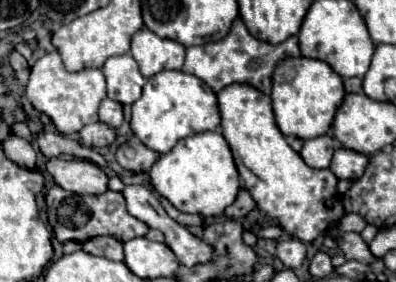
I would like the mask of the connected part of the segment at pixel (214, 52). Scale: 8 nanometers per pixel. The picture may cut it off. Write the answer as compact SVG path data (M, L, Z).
M237 16L233 26L231 26L231 32L223 40L187 48L187 58L185 58L185 64L183 64L183 72L201 78L215 92L221 92L229 84L241 82L241 84L249 84L249 86L253 86L253 88L257 88L257 90L261 90L263 94L269 96L271 94L271 74L273 74L277 62L281 62L285 58L297 58L297 56L301 56L297 36L291 36L277 46L267 44L267 42L261 42L261 40L253 38L249 34L245 22L241 20L241 16Z

